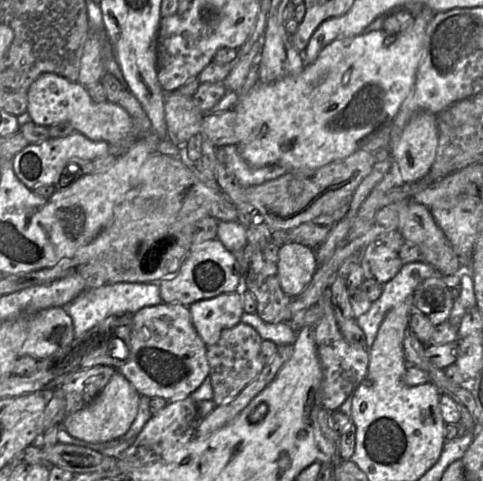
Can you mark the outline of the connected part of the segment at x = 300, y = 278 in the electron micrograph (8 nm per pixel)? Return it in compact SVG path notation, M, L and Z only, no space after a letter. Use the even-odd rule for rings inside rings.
M287 242L280 246L277 267L282 290L286 295L296 297L310 284L317 271L315 249Z

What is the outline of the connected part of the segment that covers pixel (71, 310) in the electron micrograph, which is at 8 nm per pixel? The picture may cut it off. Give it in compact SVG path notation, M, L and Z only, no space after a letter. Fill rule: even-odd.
M119 282L88 288L63 308L71 317L74 335L75 338L78 338L110 316L135 313L143 307L155 306L161 303L160 289L157 284Z

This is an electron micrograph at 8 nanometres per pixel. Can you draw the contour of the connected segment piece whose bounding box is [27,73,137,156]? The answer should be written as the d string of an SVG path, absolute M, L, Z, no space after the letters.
M53 73L42 74L28 91L27 112L38 125L49 127L59 123L69 123L76 131L94 141L109 144L109 153L119 156L137 140L131 138L134 119L119 104L105 101L95 103L88 89L77 81L71 81Z

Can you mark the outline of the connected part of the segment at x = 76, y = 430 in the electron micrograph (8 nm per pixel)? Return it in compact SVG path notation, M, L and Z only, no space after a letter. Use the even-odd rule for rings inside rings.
M116 372L103 390L84 408L63 420L63 427L77 439L90 443L103 443L124 435L134 422L140 401L135 387L122 374Z

